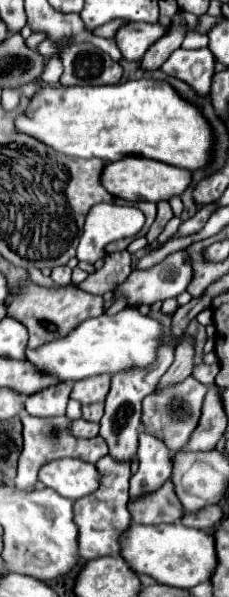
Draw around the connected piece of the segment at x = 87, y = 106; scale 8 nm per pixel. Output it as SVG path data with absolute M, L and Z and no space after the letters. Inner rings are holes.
M136 79L102 87L40 87L40 91L36 91L30 99L26 111L18 115L16 129L70 157L98 157L110 163L120 161L126 155L140 155L188 171L204 167L210 159L212 147L212 131L200 111L184 101L166 81L156 79Z

